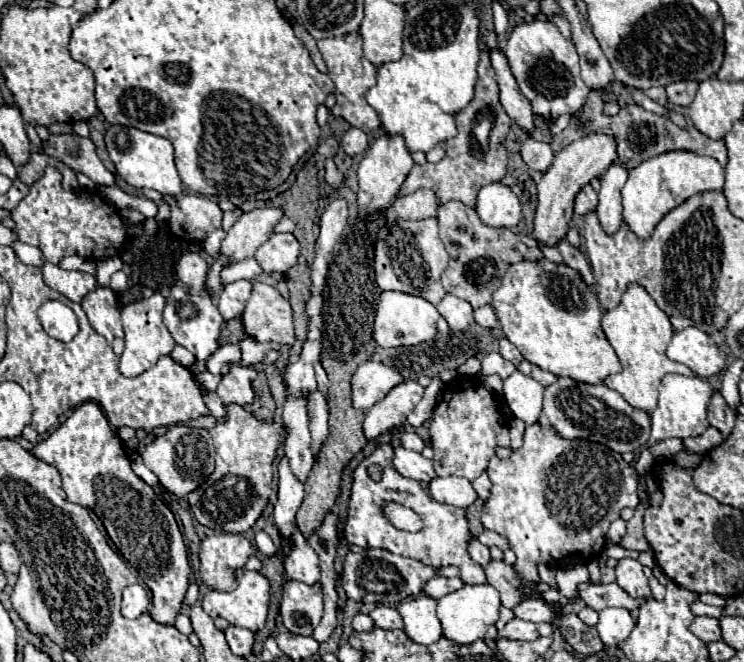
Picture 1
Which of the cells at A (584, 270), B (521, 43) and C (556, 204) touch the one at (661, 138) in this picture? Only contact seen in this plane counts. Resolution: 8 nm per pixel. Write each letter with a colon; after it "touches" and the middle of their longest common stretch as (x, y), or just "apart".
A: apart
B: touches (586, 99)
C: touches (608, 134)

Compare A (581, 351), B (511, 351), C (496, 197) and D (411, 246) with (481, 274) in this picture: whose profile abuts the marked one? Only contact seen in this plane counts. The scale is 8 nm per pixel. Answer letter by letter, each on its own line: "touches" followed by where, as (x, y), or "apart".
A: touches (502, 278)
B: apart
C: touches (491, 225)
D: touches (447, 253)

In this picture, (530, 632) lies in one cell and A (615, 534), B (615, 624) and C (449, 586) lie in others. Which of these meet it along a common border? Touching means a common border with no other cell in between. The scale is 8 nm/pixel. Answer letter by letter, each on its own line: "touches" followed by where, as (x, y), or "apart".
A: apart
B: apart
C: apart

